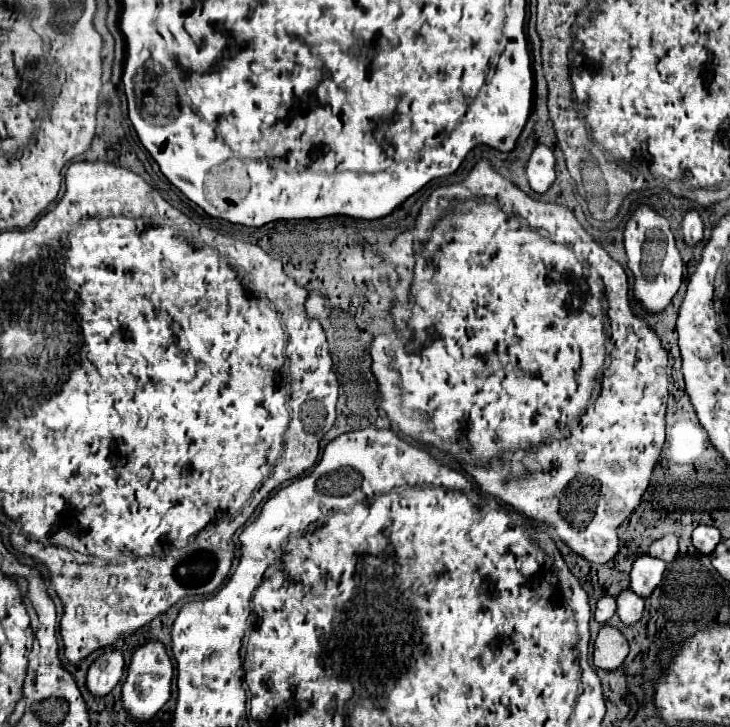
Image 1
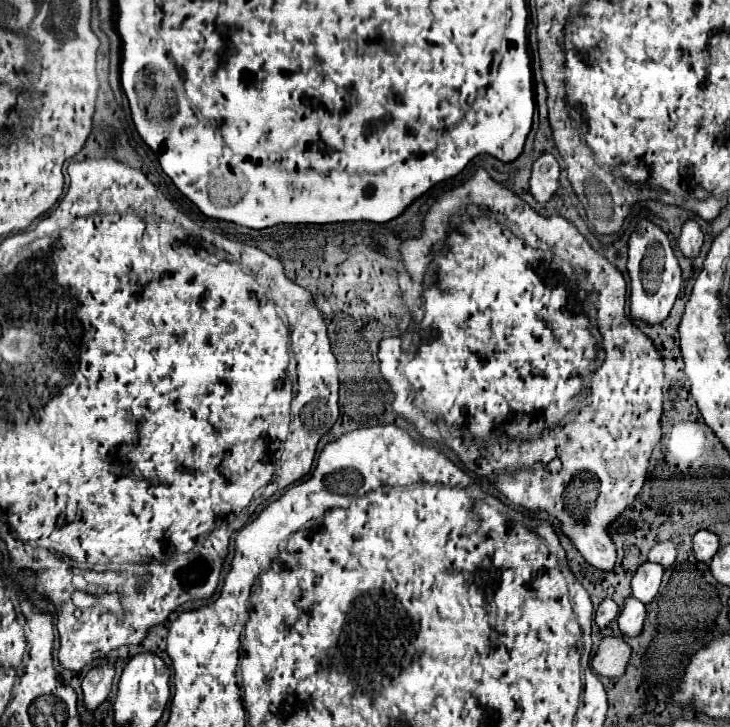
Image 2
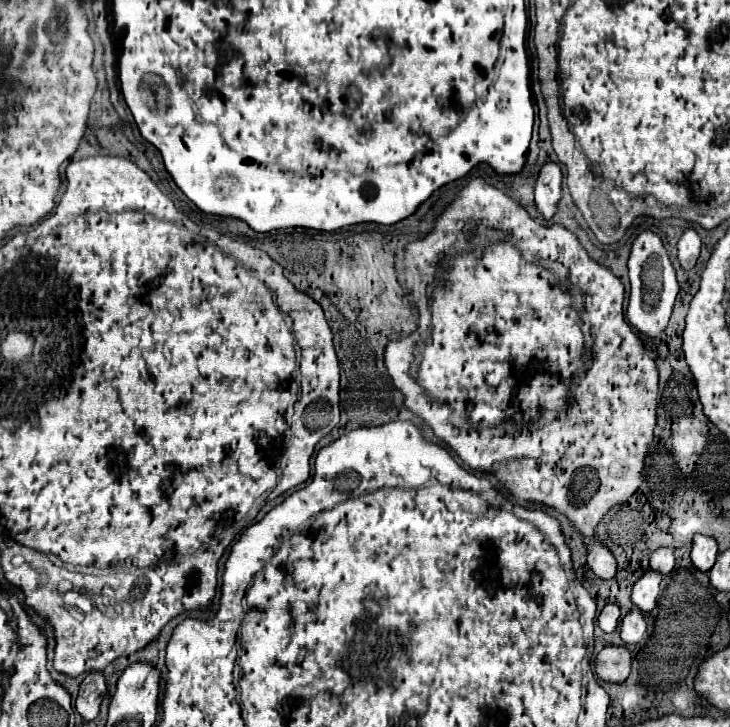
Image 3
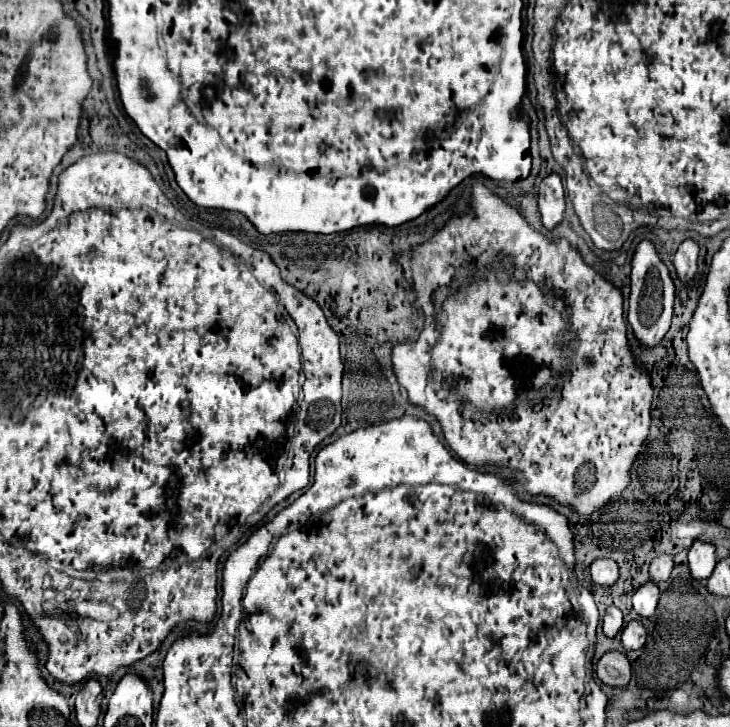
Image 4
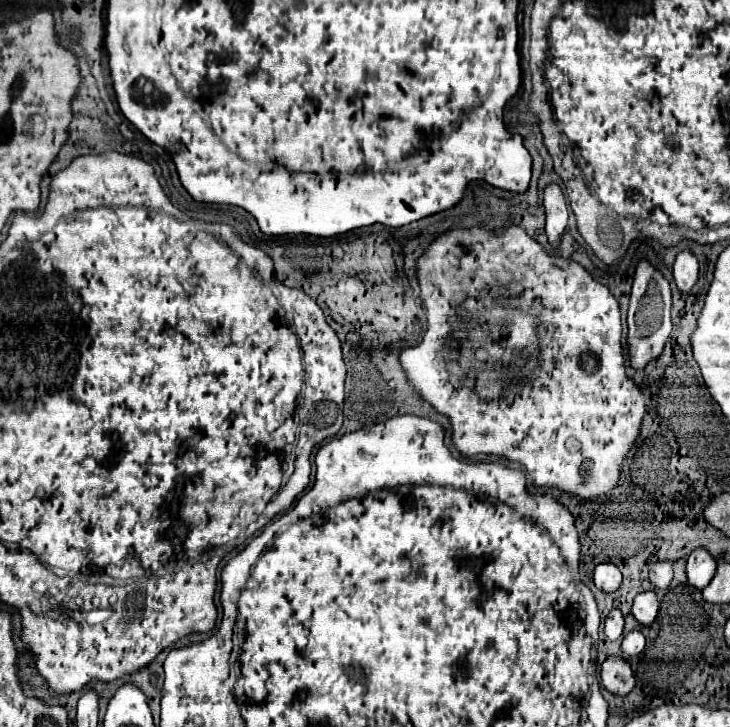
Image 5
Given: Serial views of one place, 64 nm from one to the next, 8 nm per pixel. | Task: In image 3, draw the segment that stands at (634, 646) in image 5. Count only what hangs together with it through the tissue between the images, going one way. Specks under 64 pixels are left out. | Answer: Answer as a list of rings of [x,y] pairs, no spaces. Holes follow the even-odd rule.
[[[632,610],[628,616],[624,616],[624,620],[620,624],[620,636],[626,646],[640,644],[644,634],[646,634],[646,622],[644,622],[642,612]]]

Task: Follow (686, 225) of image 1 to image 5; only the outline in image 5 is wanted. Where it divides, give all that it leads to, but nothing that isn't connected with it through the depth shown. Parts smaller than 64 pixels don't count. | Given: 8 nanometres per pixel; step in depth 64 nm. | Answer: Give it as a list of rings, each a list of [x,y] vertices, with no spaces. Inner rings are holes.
[[[684,250],[674,262],[674,282],[682,294],[690,292],[698,280],[698,260],[692,252]]]

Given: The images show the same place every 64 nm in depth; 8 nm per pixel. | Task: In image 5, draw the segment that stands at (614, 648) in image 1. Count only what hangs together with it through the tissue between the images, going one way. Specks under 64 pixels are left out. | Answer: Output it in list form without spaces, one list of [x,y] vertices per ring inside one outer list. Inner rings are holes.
[[[610,656],[602,666],[600,666],[600,674],[602,674],[602,684],[606,686],[608,692],[618,694],[618,696],[626,696],[634,690],[636,686],[636,678],[632,674],[630,664],[624,658],[618,656]]]

